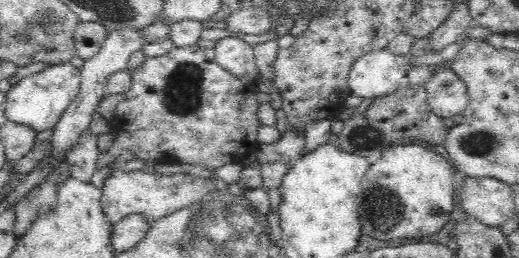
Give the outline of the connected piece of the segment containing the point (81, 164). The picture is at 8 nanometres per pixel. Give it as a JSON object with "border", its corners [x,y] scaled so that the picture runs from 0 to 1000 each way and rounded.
{"border":[[[170,492],[148,543],[141,578],[129,589],[125,624],[133,636],[137,678],[158,702],[175,705],[187,659],[187,605],[191,601],[189,539]]]}

